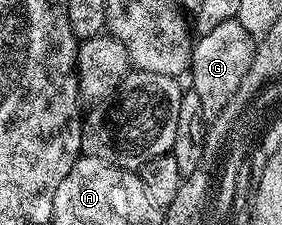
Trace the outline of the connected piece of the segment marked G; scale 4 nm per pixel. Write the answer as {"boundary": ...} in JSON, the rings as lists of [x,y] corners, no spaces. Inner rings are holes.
{"boundary":[[[239,21],[226,22],[225,24],[217,24],[217,28],[213,28],[213,32],[205,32],[198,35],[194,39],[191,47],[191,69],[189,71],[190,89],[197,92],[197,97],[201,99],[201,108],[203,109],[204,119],[209,120],[226,101],[227,94],[235,88],[235,83],[239,82],[240,74],[246,70],[247,59],[253,60],[255,50],[251,46],[252,37],[245,32],[245,28],[241,28]]]}

